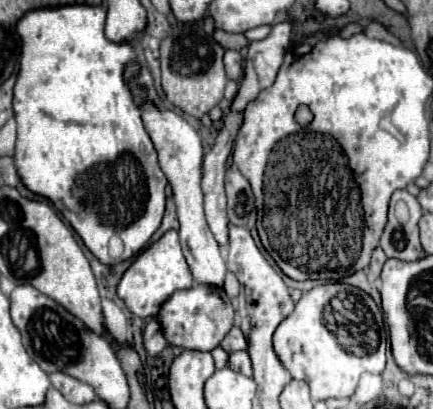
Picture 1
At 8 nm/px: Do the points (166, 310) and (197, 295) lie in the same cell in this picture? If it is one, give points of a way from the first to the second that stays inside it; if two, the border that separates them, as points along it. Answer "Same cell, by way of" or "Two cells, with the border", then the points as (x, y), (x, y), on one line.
Same cell, by way of (181, 301)

